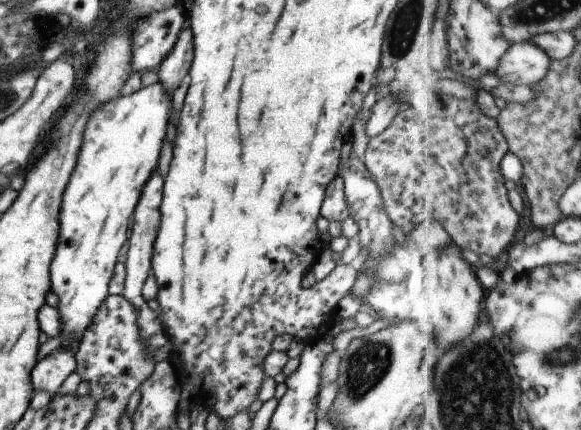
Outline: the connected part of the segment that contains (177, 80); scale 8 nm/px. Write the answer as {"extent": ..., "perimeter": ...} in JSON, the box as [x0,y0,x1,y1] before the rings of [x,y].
{"extent":[157,28,193,94],"perimeter":[[[183,28],[173,50],[157,70],[158,82],[163,84],[163,88],[169,94],[173,94],[181,84],[181,80],[187,76],[191,58],[193,58],[193,36],[191,36],[189,28]]]}

